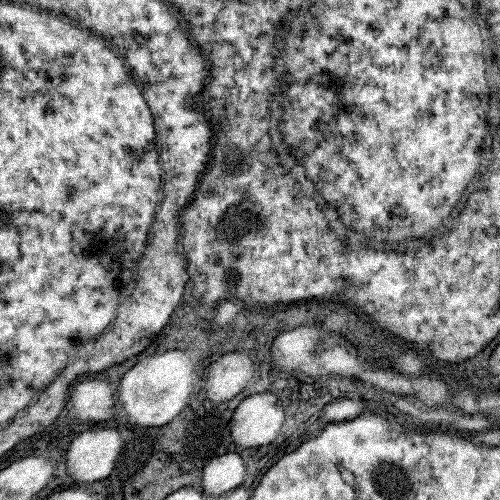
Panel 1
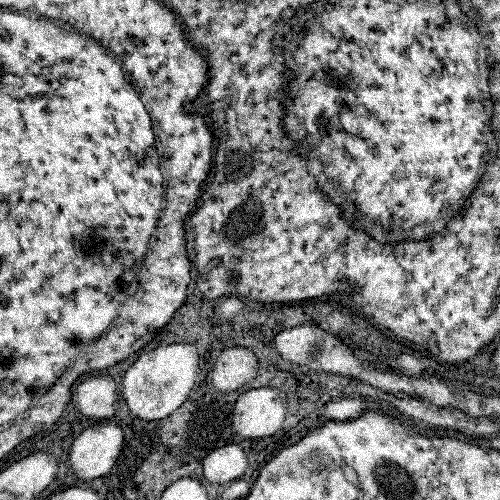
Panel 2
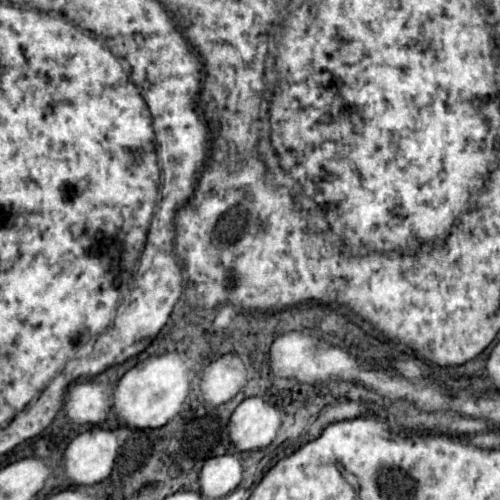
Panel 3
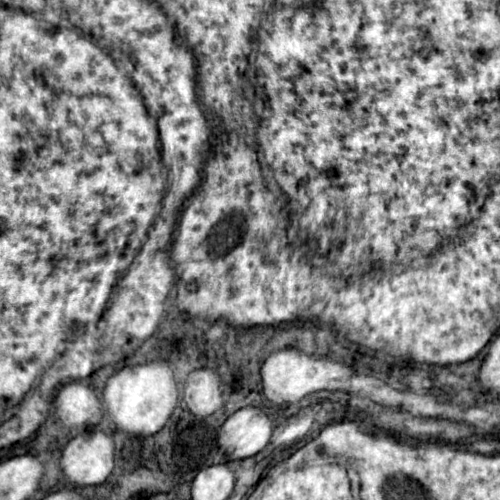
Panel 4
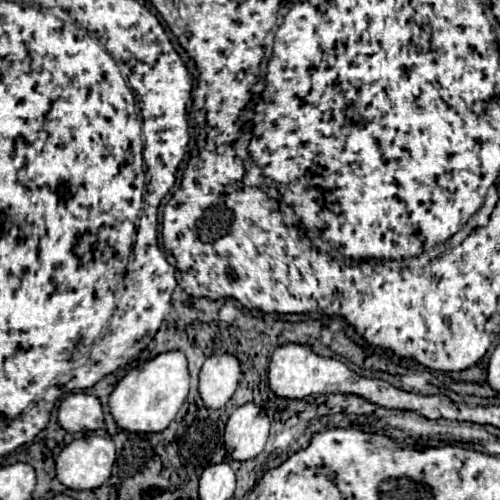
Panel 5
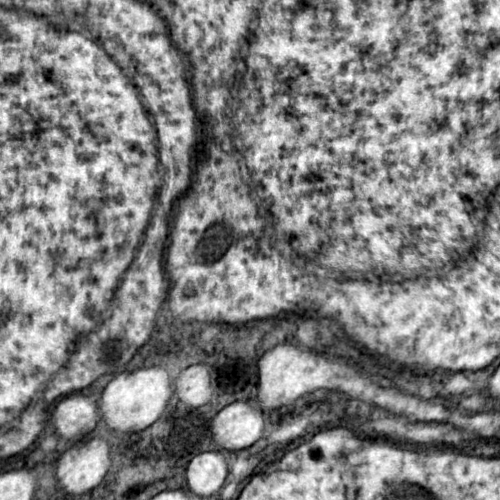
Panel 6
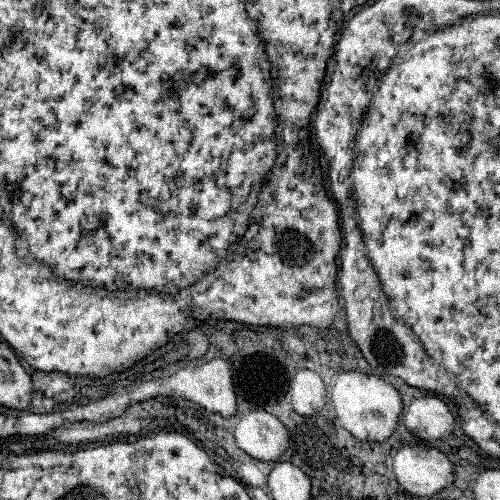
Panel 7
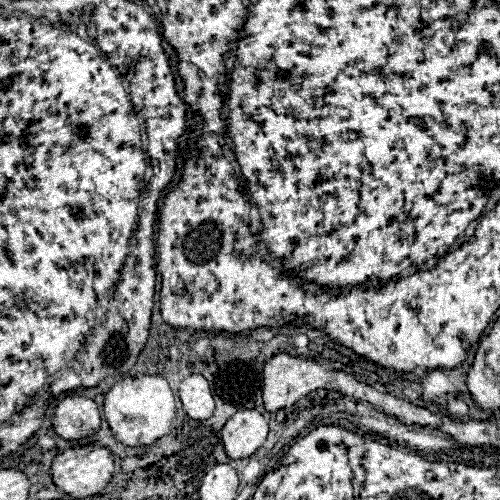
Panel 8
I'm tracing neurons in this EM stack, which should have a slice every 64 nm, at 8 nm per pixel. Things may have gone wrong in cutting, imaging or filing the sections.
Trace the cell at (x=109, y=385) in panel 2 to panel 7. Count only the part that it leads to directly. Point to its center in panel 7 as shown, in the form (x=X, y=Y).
(x=427, y=418)

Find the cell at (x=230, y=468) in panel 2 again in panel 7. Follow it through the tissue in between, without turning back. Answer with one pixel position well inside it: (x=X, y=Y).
(x=288, y=485)

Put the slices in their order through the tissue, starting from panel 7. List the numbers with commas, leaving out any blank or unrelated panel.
7, 8, 6, 4, 5, 3, 1, 2

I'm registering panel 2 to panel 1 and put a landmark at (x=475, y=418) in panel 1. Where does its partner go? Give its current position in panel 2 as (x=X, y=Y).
(x=481, y=424)

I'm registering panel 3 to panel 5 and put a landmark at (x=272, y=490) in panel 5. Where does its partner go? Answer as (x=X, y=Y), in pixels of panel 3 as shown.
(x=283, y=481)

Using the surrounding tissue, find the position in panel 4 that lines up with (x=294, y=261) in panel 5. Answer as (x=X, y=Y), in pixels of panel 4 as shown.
(x=295, y=267)

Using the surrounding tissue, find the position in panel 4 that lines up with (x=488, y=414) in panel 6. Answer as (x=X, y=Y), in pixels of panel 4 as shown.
(x=481, y=410)

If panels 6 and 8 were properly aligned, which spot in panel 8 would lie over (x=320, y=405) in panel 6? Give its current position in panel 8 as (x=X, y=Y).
(x=322, y=400)

